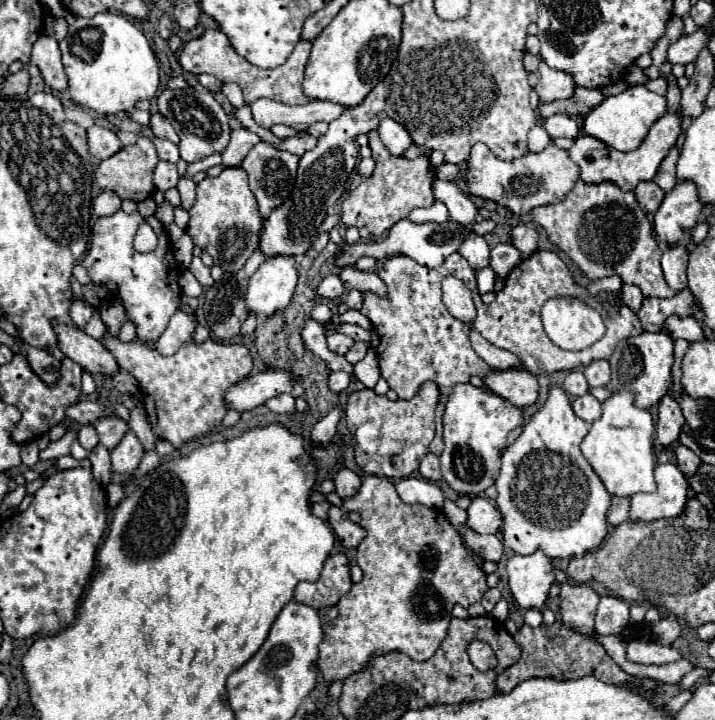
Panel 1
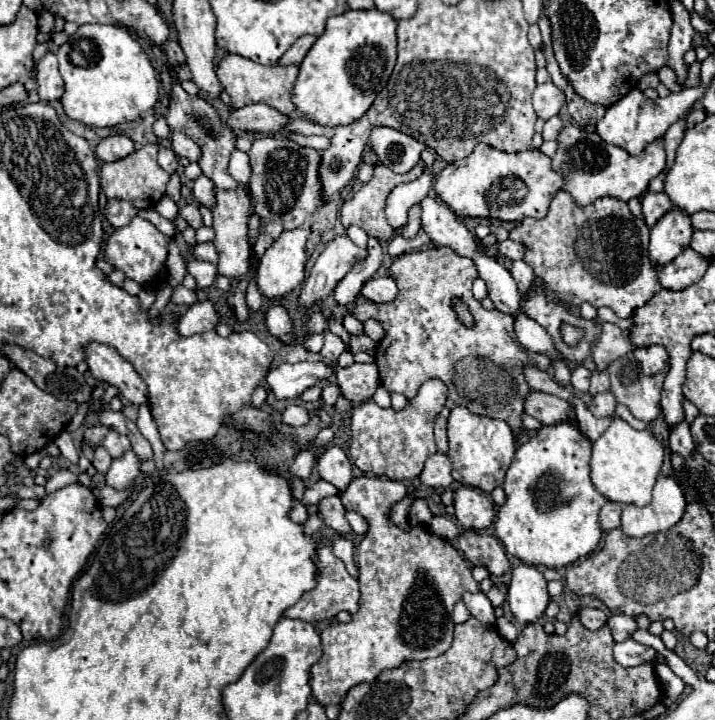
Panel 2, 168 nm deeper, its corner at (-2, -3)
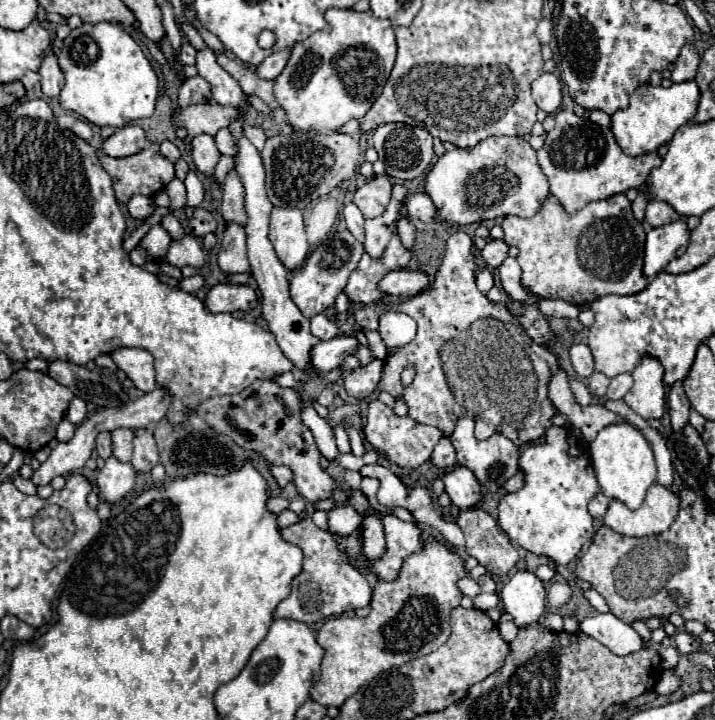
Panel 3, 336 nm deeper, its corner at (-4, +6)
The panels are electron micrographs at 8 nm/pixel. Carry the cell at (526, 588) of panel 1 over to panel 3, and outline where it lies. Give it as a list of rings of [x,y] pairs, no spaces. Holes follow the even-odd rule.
[[[518,570],[510,582],[504,584],[500,600],[504,604],[504,612],[512,616],[514,624],[518,628],[526,628],[542,618],[546,608],[546,590],[536,574]]]

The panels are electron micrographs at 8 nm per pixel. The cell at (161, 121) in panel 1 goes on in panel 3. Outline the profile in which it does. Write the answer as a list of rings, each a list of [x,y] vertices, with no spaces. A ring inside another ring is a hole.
[[[200,134],[192,140],[192,160],[198,172],[202,172],[204,176],[212,176],[214,168],[220,160],[218,156],[218,148],[214,144],[214,138],[208,134]]]

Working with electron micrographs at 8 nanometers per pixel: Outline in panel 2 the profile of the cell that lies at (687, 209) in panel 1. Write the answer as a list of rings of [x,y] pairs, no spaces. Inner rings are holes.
[[[670,209],[652,229],[650,229],[650,259],[654,265],[666,265],[682,249],[688,247],[694,229],[690,223],[690,215],[684,209]]]

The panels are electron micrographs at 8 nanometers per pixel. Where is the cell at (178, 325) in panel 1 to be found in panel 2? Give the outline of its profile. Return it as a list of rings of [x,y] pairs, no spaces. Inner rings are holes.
[[[204,301],[204,303],[192,305],[184,315],[180,315],[176,331],[180,337],[190,337],[196,333],[212,331],[216,323],[218,323],[218,313],[214,305],[210,301]]]

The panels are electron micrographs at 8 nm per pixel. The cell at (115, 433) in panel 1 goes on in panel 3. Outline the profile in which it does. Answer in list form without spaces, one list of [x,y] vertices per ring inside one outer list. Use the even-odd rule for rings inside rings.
[[[118,428],[112,432],[112,446],[114,446],[114,458],[120,462],[130,462],[132,456],[132,440],[134,432],[126,428]]]

